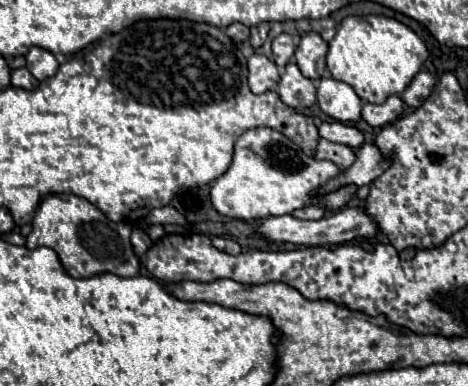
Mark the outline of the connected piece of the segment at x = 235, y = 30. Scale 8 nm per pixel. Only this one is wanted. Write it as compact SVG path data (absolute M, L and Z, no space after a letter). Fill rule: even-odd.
M233 23L225 29L225 33L235 41L235 43L243 43L249 39L249 27L245 27L243 23Z

